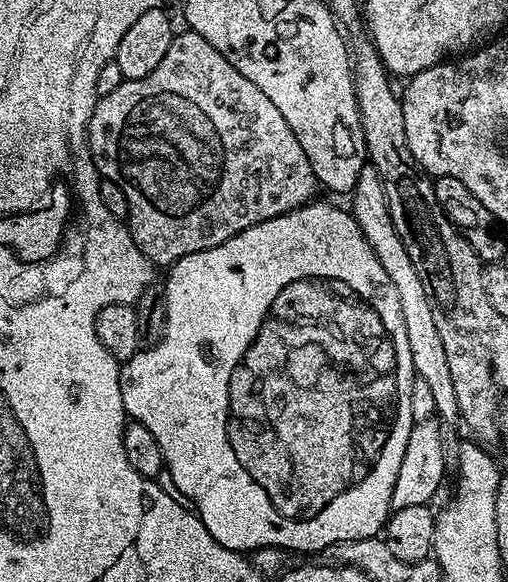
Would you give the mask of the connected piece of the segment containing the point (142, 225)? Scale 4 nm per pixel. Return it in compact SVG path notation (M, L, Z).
M183 29L180 35L178 32L172 38L165 57L161 57L157 69L153 69L149 77L124 79L121 85L117 85L117 89L113 89L113 93L99 96L99 102L95 104L87 122L87 148L91 151L100 176L119 186L121 193L125 193L125 201L129 201L125 222L131 229L133 241L137 241L137 249L141 249L141 253L145 253L145 257L149 257L151 263L163 269L170 268L172 263L176 263L189 253L213 249L229 241L229 237L261 221L287 215L316 198L317 184L313 165L309 165L305 149L301 149L297 137L293 137L293 129L289 129L289 124L285 122L285 117L281 117L277 105L273 105L273 101L269 101L269 97L265 97L265 93L261 93L261 89L257 89L257 85L253 85L249 77L241 77L241 73L237 73L237 69L233 69L233 65L229 65L229 61L225 61L225 57L221 57L221 53L217 53L217 49L209 45L209 41L205 41L205 37L190 29Z

